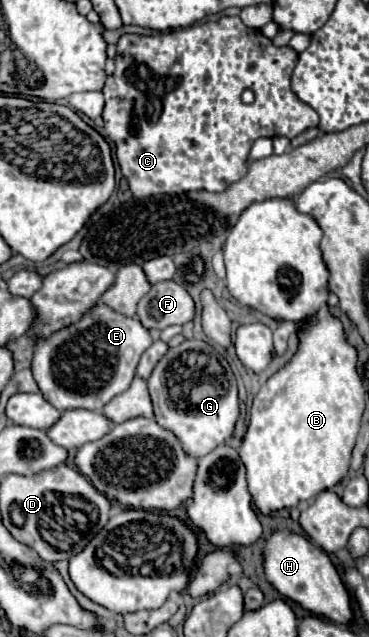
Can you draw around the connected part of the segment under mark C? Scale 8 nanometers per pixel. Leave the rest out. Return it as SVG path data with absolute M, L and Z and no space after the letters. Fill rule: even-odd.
M221 17L219 21L205 21L199 25L191 25L185 29L175 29L159 35L123 35L117 41L117 57L115 57L115 73L109 77L107 85L103 87L105 95L105 109L103 109L103 121L105 121L105 133L109 139L115 143L115 155L121 167L123 177L129 183L129 189L133 197L151 197L159 193L183 193L183 191L197 191L197 189L207 189L207 191L223 191L231 183L239 181L249 167L249 151L255 139L259 137L277 137L285 135L289 139L297 137L301 131L309 127L319 125L319 115L313 107L303 103L291 89L291 73L297 63L297 53L285 45L285 47L275 47L269 37L265 37L259 29L251 29L243 25L239 17ZM245 89L251 89L255 93L253 103L243 103L241 93Z

